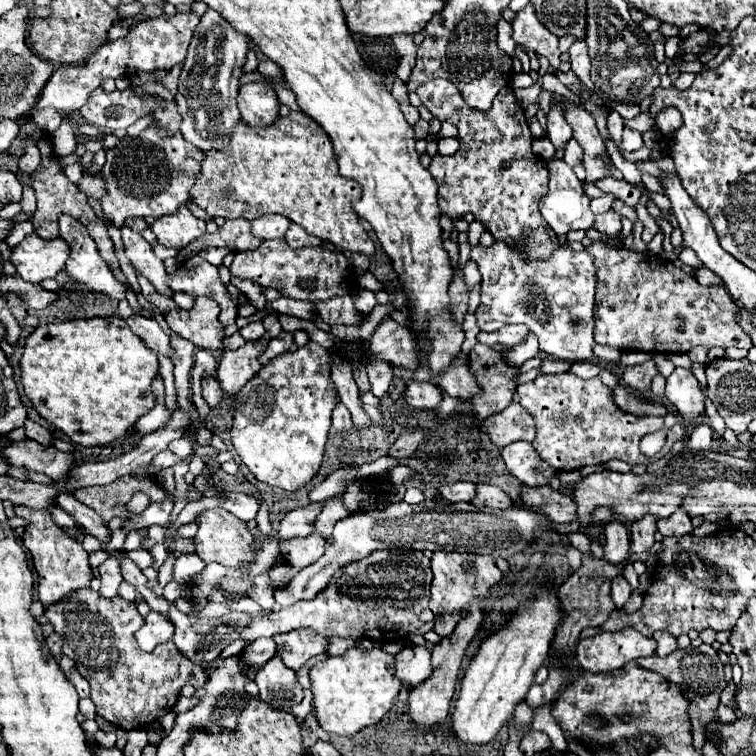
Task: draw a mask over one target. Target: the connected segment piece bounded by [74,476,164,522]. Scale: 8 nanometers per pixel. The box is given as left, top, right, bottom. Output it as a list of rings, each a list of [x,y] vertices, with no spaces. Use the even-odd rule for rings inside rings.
[[[122,476],[108,486],[78,488],[74,492],[74,498],[96,510],[104,522],[110,522],[114,516],[126,520],[126,498],[130,498],[130,490],[146,490],[152,502],[164,498],[164,490],[154,480],[138,480],[134,476]]]

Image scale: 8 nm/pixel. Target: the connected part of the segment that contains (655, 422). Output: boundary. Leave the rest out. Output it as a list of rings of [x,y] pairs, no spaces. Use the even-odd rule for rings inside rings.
[[[572,374],[538,376],[528,384],[520,384],[516,392],[520,394],[520,404],[532,414],[536,422],[536,438],[532,440],[532,448],[556,470],[578,470],[588,464],[606,464],[614,458],[624,460],[630,466],[648,466],[670,454],[672,446],[684,436],[684,428],[676,424],[672,430],[668,430],[666,444],[660,454],[652,458],[644,456],[638,448],[642,436],[662,430],[664,420],[654,416],[636,418],[618,410],[610,398],[610,388],[604,386],[600,378],[582,380]]]

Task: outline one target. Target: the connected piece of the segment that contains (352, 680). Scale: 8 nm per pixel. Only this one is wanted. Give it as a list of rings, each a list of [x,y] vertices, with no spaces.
[[[348,648],[342,656],[328,656],[326,660],[316,662],[310,670],[310,682],[320,726],[326,732],[350,736],[380,722],[402,688],[402,682],[394,674],[396,658],[382,648]]]

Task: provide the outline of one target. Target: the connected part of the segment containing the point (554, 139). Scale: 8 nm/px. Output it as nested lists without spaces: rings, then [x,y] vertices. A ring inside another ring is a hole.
[[[552,104],[552,112],[550,112],[550,116],[548,116],[546,134],[548,134],[550,142],[554,144],[554,148],[564,148],[566,142],[572,138],[572,134],[570,134],[570,124],[564,122],[562,110],[554,110],[554,104]]]

